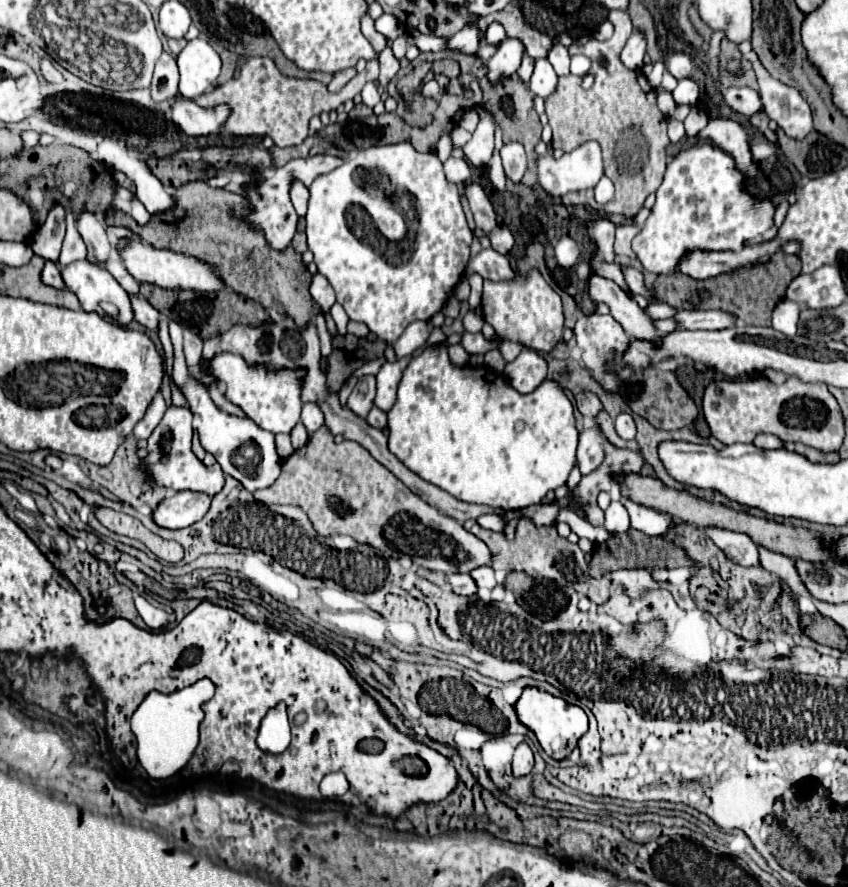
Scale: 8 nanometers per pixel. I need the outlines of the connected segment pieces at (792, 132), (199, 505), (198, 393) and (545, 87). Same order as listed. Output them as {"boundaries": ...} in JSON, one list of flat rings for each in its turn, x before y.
{"boundaries":[[[742,42,742,46,738,46,738,48,754,66,762,102,764,102,764,112,790,138,802,140,812,130,812,110,810,110,808,102,802,98,802,94,798,90,794,90,792,86,786,86,766,74,766,70,758,62,758,58,754,58,750,42]],[[172,492,154,510,154,522,170,530,188,528,206,516,210,502,212,496,204,492]],[[169,320,169,335,174,351,174,366,172,366,172,380,180,388,180,392,186,396,192,414,200,418,196,424,196,432,200,438,202,448,216,458,216,462,222,466,224,474,236,478,238,482,244,484,248,492,256,492,260,488,268,488,276,482,280,476,280,458,274,448,274,434,262,430,260,426,254,426,250,418,240,418,234,414,226,414,216,408,212,402,208,390,202,390,198,386,198,380,190,378,186,360,184,360,182,326,174,320]],[[538,58,534,62,534,74,530,78,530,90,542,98,550,96,556,88,556,82,558,82,558,76,552,68,552,64,546,60,546,58]]]}

